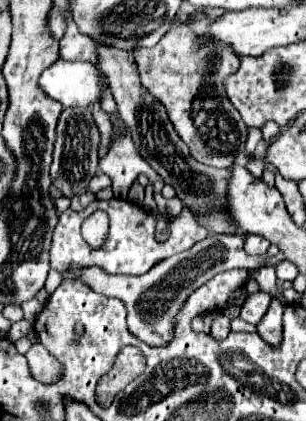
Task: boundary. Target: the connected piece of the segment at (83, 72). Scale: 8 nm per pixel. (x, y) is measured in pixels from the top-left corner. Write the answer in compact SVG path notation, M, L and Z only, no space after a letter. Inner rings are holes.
M58 61L42 73L40 87L64 107L94 107L102 101L108 81L94 63Z

